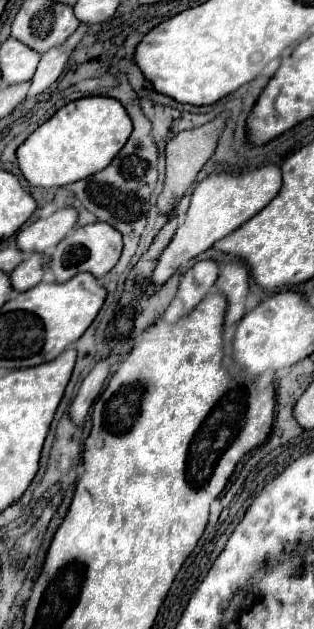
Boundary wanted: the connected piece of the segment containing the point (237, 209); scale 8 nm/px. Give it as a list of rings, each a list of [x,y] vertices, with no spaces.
[[[275,164],[247,170],[243,174],[229,174],[229,172],[215,174],[213,172],[205,176],[193,190],[193,198],[191,198],[191,206],[187,210],[185,222],[177,228],[171,244],[163,250],[159,258],[159,264],[153,272],[153,284],[155,286],[165,284],[185,260],[199,256],[217,240],[221,240],[223,236],[239,228],[239,224],[247,222],[249,216],[255,216],[259,210],[263,210],[277,196],[279,188],[281,188],[281,168]]]

